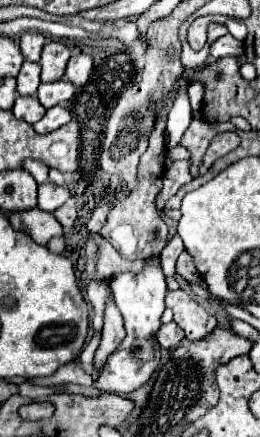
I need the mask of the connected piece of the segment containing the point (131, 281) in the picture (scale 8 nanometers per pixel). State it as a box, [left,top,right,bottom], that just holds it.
[95,266,167,394]

